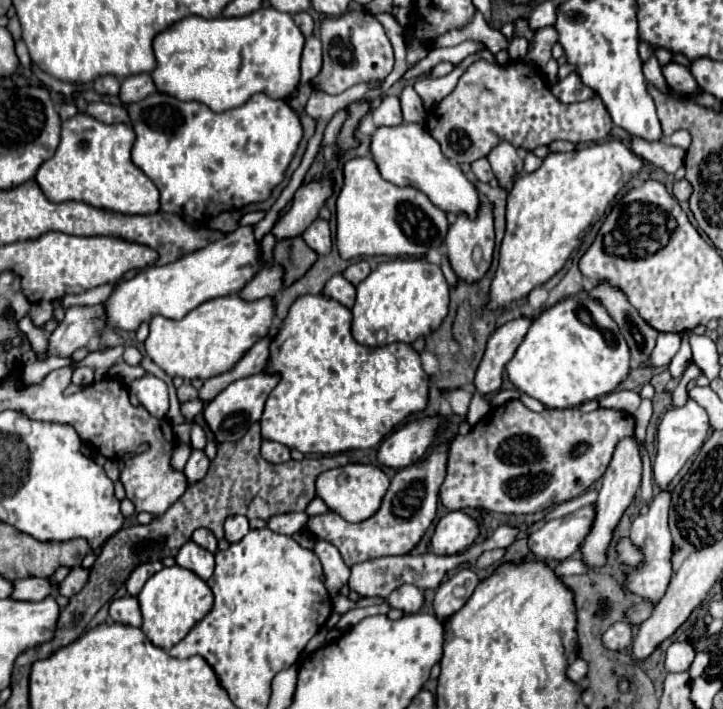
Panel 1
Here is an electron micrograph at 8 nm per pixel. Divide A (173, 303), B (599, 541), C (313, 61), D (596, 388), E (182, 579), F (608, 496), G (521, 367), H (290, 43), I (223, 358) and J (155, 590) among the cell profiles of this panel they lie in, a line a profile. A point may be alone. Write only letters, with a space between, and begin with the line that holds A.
A
B F
C
D G
E J
H
I

